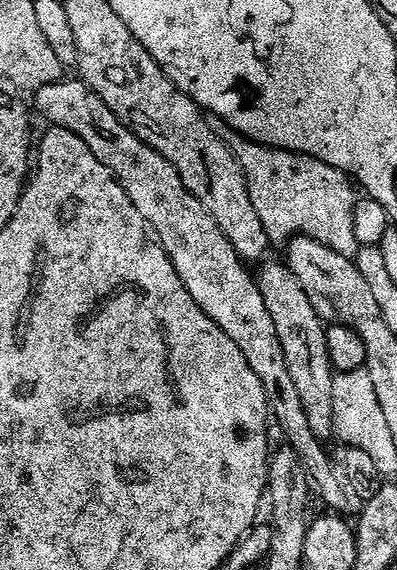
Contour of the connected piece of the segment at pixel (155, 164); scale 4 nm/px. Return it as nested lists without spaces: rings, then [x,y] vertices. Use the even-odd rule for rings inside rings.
[[[61,79],[35,90],[35,112],[37,109],[49,121],[49,126],[78,135],[78,139],[82,139],[82,143],[86,143],[86,147],[90,147],[96,158],[115,175],[126,195],[139,207],[140,214],[167,251],[180,278],[202,311],[232,336],[258,379],[262,379],[271,416],[275,424],[276,421],[280,424],[288,440],[285,442],[298,455],[315,500],[329,505],[333,514],[347,514],[353,498],[337,470],[335,460],[324,450],[325,442],[320,441],[310,427],[310,419],[294,387],[293,376],[286,363],[286,353],[282,349],[273,316],[262,299],[257,278],[252,273],[248,274],[249,266],[240,260],[230,239],[220,230],[202,202],[182,183],[176,168],[133,133],[123,121],[118,120],[114,111],[110,111],[107,103],[83,79],[68,80]]]

